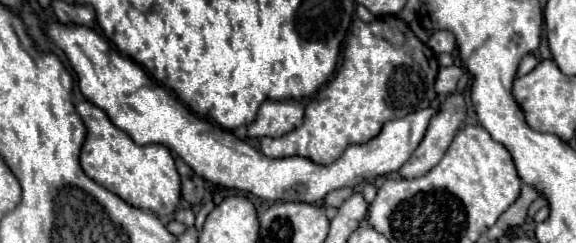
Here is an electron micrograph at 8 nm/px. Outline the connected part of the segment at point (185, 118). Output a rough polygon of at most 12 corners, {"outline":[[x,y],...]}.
{"outline":[[46,24],[80,92],[204,180],[320,204],[396,172],[436,108],[384,122],[330,166],[266,158],[200,120],[98,32]]}

